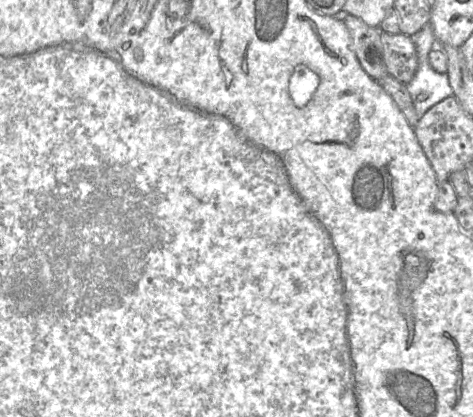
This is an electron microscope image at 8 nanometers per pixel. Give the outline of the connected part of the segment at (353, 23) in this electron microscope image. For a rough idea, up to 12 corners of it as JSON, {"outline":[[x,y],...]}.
{"outline":[[342,11],[352,48],[374,80],[389,75],[382,30]]}

